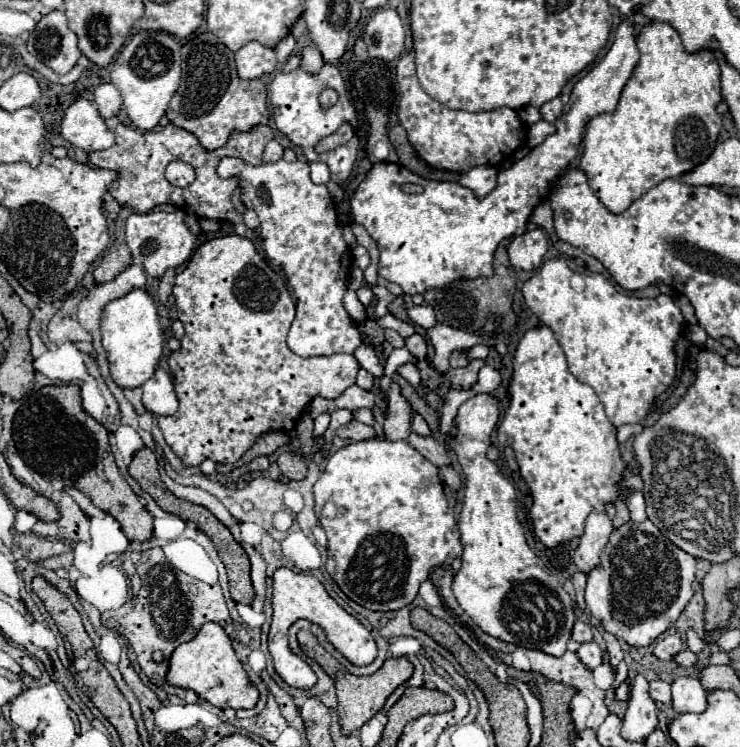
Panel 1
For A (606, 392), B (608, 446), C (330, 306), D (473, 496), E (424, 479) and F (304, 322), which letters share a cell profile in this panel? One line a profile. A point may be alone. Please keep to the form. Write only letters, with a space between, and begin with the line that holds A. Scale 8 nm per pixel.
A
B
C F
D
E

